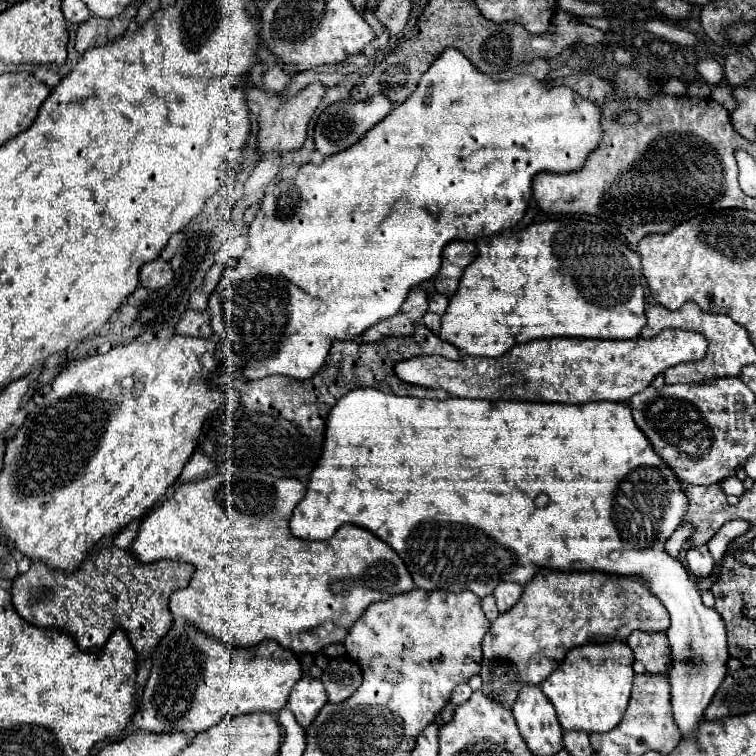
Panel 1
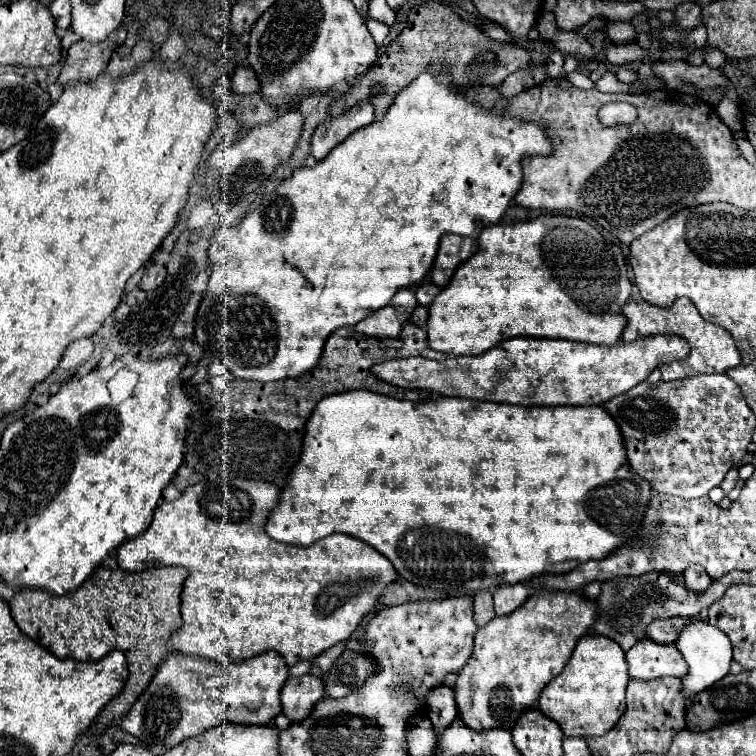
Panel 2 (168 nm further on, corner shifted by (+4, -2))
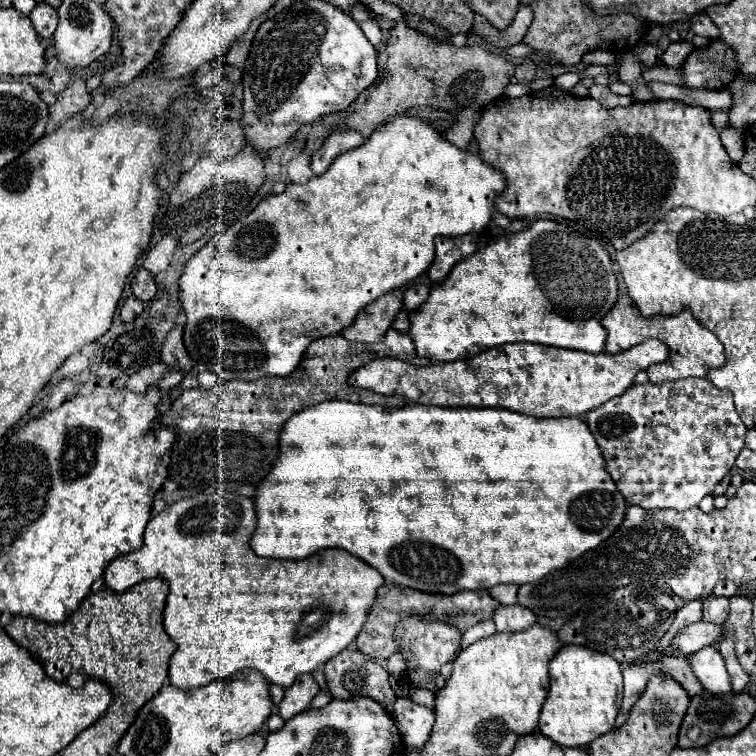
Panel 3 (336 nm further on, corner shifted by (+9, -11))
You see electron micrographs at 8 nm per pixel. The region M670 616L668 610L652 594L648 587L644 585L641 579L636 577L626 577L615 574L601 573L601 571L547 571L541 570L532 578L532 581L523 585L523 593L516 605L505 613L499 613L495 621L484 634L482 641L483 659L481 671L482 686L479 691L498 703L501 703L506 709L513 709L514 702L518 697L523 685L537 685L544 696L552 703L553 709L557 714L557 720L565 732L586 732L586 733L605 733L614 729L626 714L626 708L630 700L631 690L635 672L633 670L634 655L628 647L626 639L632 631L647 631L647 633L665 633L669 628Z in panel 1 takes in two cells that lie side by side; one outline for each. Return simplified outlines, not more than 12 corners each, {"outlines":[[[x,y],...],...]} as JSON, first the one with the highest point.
{"outlines":[[[541,570],[484,634],[513,709],[584,643],[665,633],[641,579]],[[625,641],[568,651],[539,686],[565,732],[605,733],[626,714]]]}

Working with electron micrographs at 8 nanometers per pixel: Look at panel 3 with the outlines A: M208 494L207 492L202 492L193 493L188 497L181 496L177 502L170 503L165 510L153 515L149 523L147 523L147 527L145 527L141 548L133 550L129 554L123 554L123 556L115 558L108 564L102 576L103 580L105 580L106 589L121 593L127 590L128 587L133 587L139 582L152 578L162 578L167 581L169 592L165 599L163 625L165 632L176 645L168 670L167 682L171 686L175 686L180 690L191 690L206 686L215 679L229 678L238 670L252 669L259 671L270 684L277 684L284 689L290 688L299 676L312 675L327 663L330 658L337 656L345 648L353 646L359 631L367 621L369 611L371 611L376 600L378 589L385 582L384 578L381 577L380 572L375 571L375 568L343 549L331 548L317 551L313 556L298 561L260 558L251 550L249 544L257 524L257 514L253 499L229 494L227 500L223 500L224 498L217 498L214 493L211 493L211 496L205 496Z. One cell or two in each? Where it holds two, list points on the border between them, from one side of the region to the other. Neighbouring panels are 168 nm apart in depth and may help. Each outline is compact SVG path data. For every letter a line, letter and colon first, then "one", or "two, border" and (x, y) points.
A: one

